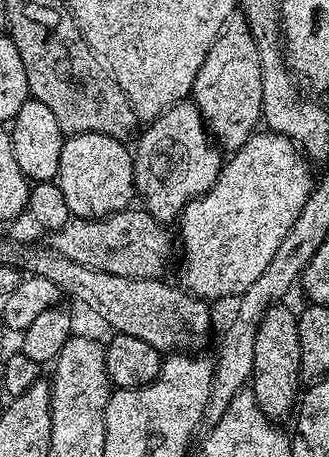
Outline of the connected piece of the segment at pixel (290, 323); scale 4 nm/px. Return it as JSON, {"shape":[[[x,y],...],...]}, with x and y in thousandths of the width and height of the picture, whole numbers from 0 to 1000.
{"shape":[[[824,667],[802,685],[799,700],[778,726],[772,816],[766,853],[778,869],[778,886],[790,886],[790,904],[802,904],[824,921],[857,921],[869,906],[897,897],[912,873],[912,729],[906,694],[866,667]]]}

